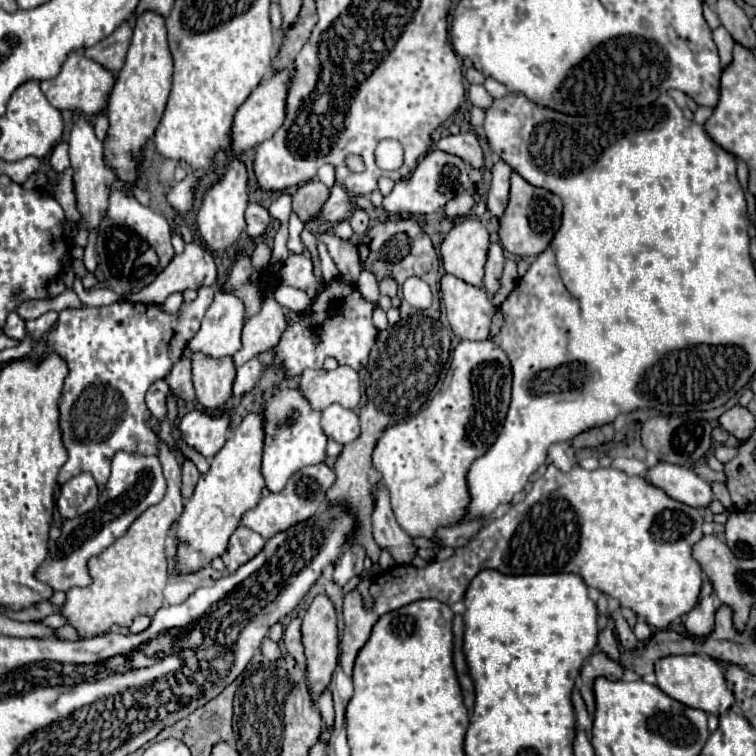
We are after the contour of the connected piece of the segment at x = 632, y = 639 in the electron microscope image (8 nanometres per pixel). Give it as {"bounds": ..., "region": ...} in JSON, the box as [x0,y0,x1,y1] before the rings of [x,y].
{"bounds":[610,610,638,650],"region":[[[614,610],[614,612],[610,612],[610,618],[614,620],[616,634],[618,634],[618,640],[620,640],[620,644],[624,646],[624,650],[634,650],[638,640],[636,640],[636,636],[634,636],[632,628],[628,626],[628,622],[624,620],[624,616],[620,614],[620,610]]]}

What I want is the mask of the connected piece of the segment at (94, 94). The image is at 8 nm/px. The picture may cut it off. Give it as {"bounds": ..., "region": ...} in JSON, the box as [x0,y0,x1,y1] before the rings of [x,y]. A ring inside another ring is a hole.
{"bounds":[42,52,114,114],"region":[[[72,52],[56,78],[44,80],[42,92],[58,110],[78,110],[84,114],[98,114],[108,108],[108,98],[114,88],[114,72],[106,70],[102,64],[86,58],[82,52]]]}

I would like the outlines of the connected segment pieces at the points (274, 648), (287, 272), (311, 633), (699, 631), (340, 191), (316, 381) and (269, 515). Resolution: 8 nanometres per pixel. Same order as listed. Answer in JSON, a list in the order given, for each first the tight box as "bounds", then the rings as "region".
[{"bounds":[262,638,282,660],"region":[[[266,638],[264,640],[264,644],[262,644],[262,654],[268,658],[268,660],[278,660],[278,658],[282,658],[282,652],[280,652],[280,646],[276,644],[276,642],[272,642],[270,638]]]},{"bounds":[284,256,324,300],"region":[[[288,256],[284,262],[284,284],[304,290],[310,300],[324,288],[324,280],[314,276],[314,264],[308,256]]]},{"bounds":[302,594,338,692],"region":[[[318,594],[310,608],[306,610],[302,618],[302,642],[306,650],[306,662],[308,662],[308,672],[306,678],[310,682],[310,688],[314,692],[324,692],[326,686],[330,684],[332,672],[338,664],[338,622],[336,622],[336,610],[332,600],[326,594]]]},{"bounds":[686,582,714,636],"region":[[[704,582],[698,604],[686,614],[686,632],[692,636],[708,636],[714,630],[714,590],[710,582]]]},{"bounds":[318,184,352,224],"region":[[[334,184],[332,190],[330,190],[330,198],[324,204],[324,210],[322,210],[322,214],[320,214],[318,220],[328,220],[328,222],[336,224],[340,220],[346,220],[350,216],[350,212],[352,212],[350,194],[346,192],[344,186]]]},{"bounds":[300,366,360,410],"region":[[[338,366],[336,370],[304,370],[300,388],[308,394],[316,410],[324,410],[334,402],[344,408],[356,408],[360,402],[360,378],[350,366]]]},{"bounds":[242,464,336,540],"region":[[[326,464],[306,466],[288,480],[288,484],[282,492],[278,492],[278,494],[270,492],[268,496],[264,496],[260,500],[260,504],[254,510],[248,510],[248,514],[244,514],[244,518],[242,518],[242,524],[246,528],[258,532],[262,538],[270,540],[274,534],[278,534],[282,530],[288,530],[290,526],[296,526],[300,522],[312,518],[316,514],[318,506],[324,502],[326,490],[334,484],[334,480],[336,480],[336,476]]]}]

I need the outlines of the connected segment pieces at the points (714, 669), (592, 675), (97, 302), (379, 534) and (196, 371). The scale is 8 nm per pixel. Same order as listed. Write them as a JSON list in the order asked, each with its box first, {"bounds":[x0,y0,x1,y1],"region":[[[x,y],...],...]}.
[{"bounds":[654,654,734,716],"region":[[[700,654],[664,656],[654,664],[654,672],[656,672],[656,686],[670,698],[674,698],[690,708],[700,708],[708,714],[720,716],[734,704],[734,696],[726,686],[722,668],[710,656],[700,656]]]},{"bounds":[580,652,624,714],"region":[[[598,652],[598,654],[592,654],[590,660],[586,660],[586,664],[582,666],[582,672],[580,672],[580,694],[588,706],[588,712],[594,714],[594,708],[596,708],[596,700],[594,700],[594,680],[598,676],[604,676],[608,680],[620,680],[624,674],[624,668],[610,660],[606,654]]]},{"bounds":[72,277,124,307],"region":[[[75,277],[72,288],[80,300],[90,307],[109,306],[114,302],[124,301],[124,295],[119,295],[111,289],[91,289],[86,290],[81,284],[81,279]]]},{"bounds":[372,486,418,566],"region":[[[384,486],[376,490],[376,510],[372,514],[372,522],[376,544],[382,550],[388,550],[398,566],[408,566],[418,548],[414,546],[412,538],[398,526],[388,502],[388,490]]]},{"bounds":[192,358,236,412],"region":[[[196,358],[192,364],[192,380],[200,406],[206,412],[224,408],[226,400],[232,396],[236,376],[232,358]]]}]

